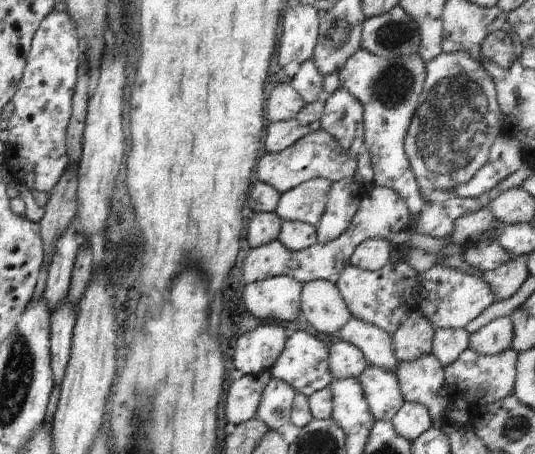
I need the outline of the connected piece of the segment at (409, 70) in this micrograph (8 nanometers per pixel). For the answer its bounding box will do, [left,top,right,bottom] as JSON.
[339,49,426,218]

